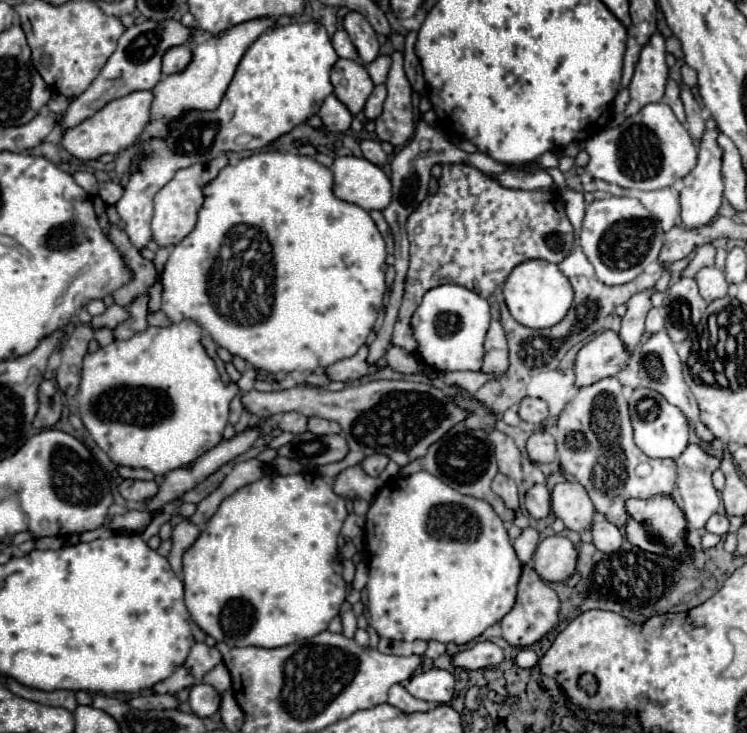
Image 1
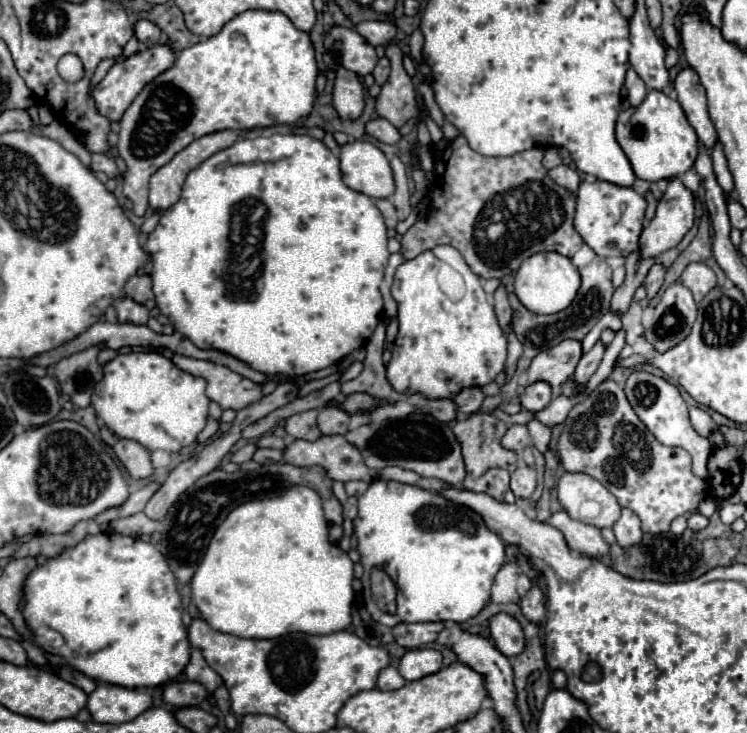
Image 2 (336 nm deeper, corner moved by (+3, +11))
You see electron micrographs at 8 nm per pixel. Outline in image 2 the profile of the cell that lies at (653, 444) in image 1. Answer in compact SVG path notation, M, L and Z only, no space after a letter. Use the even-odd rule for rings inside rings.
M633 370L625 382L625 396L627 396L629 404L633 406L633 410L637 412L637 416L641 418L641 422L649 428L649 432L665 446L685 448L692 457L693 474L705 478L707 476L707 456L711 454L709 438L697 436L697 432L693 430L693 426L689 422L689 414L687 414L687 404L681 398L679 390L665 378L653 376L643 370Z

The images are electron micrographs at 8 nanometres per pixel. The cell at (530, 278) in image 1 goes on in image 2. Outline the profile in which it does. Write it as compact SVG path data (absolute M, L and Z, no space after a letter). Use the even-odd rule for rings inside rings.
M539 252L537 256L525 260L525 264L521 264L521 268L515 272L515 294L521 304L535 314L555 314L565 310L573 302L579 284L581 278L573 262L557 252Z

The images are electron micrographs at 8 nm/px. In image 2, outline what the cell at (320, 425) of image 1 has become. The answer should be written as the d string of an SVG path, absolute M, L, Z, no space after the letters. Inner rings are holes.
M337 406L321 408L317 422L323 434L347 434L349 430L349 414Z

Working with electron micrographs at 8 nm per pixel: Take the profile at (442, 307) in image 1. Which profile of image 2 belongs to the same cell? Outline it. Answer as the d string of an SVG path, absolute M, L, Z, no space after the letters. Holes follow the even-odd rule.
M437 246L421 252L413 260L405 260L395 274L391 294L399 304L399 334L385 376L389 376L389 384L397 392L421 392L421 396L453 398L463 388L487 386L505 368L507 340L493 304L479 286L479 278L463 266L461 274L467 278L471 288L465 300L453 302L437 284L437 266L441 258L463 260L455 248Z

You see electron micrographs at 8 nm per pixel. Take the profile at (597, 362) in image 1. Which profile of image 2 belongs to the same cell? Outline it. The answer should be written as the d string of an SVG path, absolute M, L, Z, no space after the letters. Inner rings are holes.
M563 340L561 344L539 352L527 370L529 384L533 382L549 382L555 392L563 386L565 380L575 372L575 366L581 358L581 342L577 340Z

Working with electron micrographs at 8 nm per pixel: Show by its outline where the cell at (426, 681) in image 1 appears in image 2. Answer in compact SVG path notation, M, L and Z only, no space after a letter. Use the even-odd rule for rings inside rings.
M431 648L409 650L399 662L399 672L407 682L435 674L441 668L443 668L443 656L441 656L441 652L431 650Z

